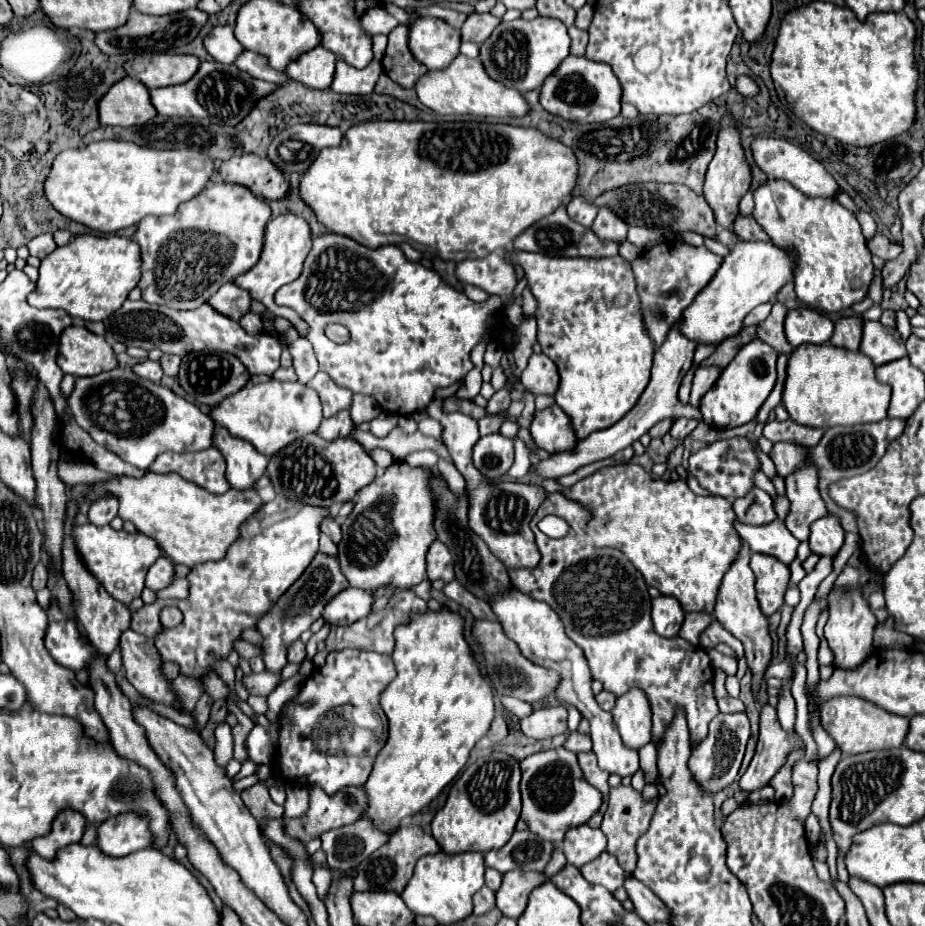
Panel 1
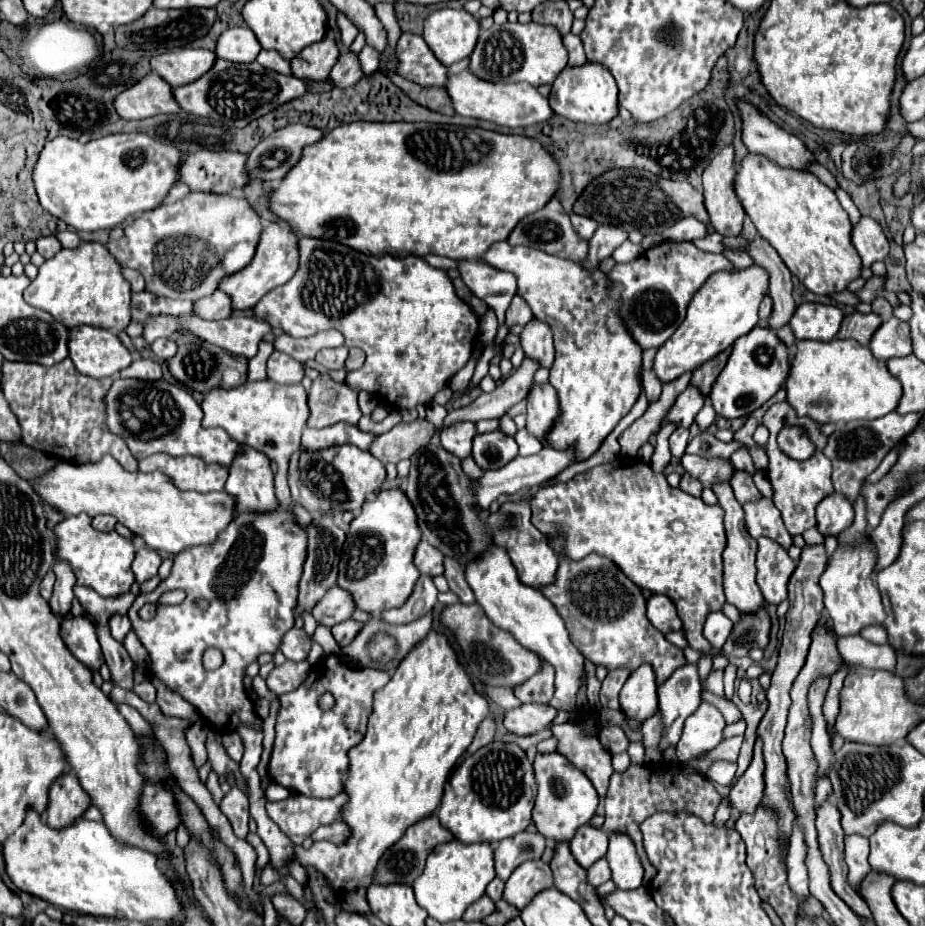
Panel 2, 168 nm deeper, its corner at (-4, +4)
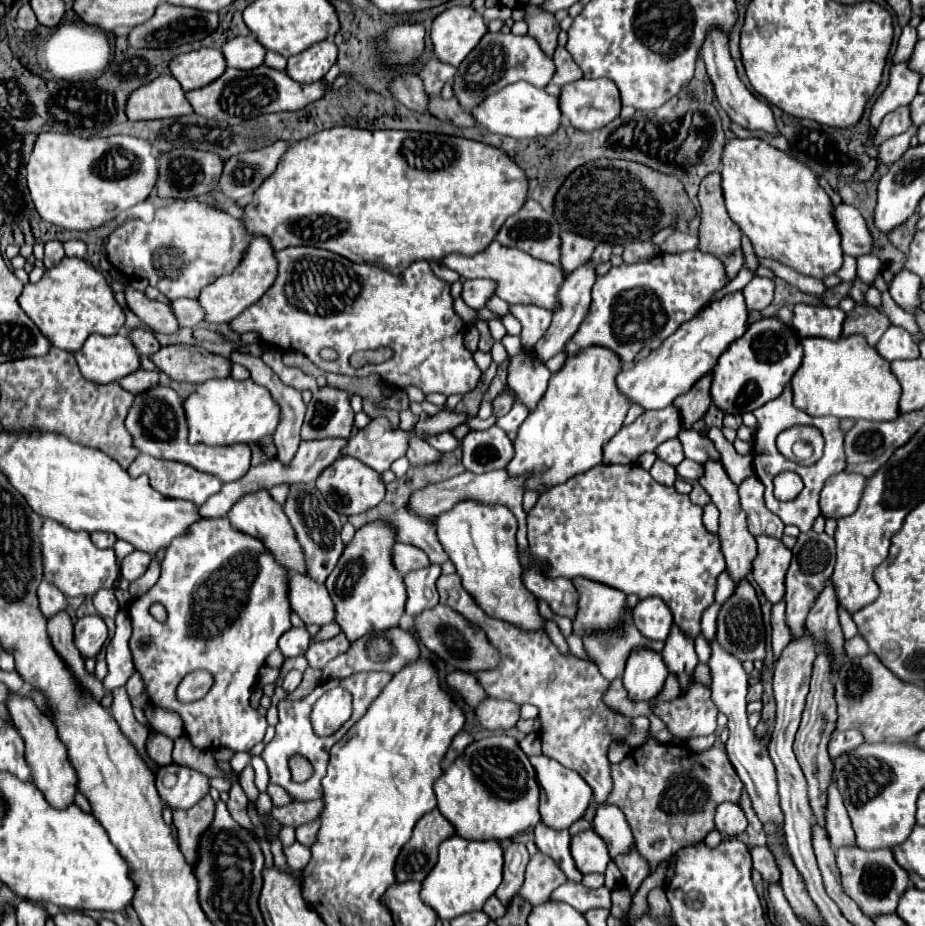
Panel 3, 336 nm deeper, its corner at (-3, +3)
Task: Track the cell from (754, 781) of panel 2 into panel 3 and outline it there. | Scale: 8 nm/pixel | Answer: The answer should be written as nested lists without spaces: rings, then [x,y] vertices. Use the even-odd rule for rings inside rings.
[[[731,802],[719,806],[719,810],[715,814],[715,828],[723,836],[729,836],[729,838],[743,834],[747,828],[747,820],[745,820],[741,806],[735,806]]]

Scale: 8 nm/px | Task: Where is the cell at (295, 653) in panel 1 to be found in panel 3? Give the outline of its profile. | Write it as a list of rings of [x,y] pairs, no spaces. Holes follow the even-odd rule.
[[[291,628],[279,638],[279,650],[285,654],[285,658],[291,656],[303,656],[309,646],[309,632],[305,628]]]

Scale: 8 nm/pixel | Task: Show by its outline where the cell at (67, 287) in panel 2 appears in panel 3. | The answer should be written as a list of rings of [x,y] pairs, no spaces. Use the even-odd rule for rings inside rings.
[[[65,258],[43,274],[37,284],[27,284],[19,296],[19,306],[35,322],[51,346],[77,352],[89,334],[115,336],[125,324],[125,314],[113,298],[105,276],[79,258]]]

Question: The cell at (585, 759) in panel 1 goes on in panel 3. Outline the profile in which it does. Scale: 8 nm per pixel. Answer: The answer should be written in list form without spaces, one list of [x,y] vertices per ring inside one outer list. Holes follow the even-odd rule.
[[[443,574],[437,580],[437,590],[441,604],[451,606],[469,622],[475,622],[499,652],[501,660],[495,668],[475,672],[475,678],[487,696],[537,706],[543,754],[575,770],[591,786],[595,802],[605,802],[613,786],[609,770],[611,764],[607,760],[609,746],[617,741],[625,742],[632,748],[643,746],[649,740],[649,718],[629,718],[609,708],[603,702],[603,694],[611,682],[599,674],[593,662],[581,660],[573,654],[561,654],[545,630],[521,630],[505,620],[487,616],[471,598],[471,594],[467,594],[467,590],[461,586],[457,574]]]

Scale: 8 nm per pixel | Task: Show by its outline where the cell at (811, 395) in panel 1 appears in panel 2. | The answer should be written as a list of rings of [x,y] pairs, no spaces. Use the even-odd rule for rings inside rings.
[[[832,339],[828,343],[820,341],[798,341],[796,343],[796,357],[790,367],[790,375],[786,379],[786,393],[788,403],[796,409],[798,417],[810,417],[816,423],[838,423],[838,421],[854,421],[854,419],[878,419],[888,415],[896,409],[902,397],[902,385],[888,373],[884,361],[876,359],[872,351],[858,341],[852,339]]]

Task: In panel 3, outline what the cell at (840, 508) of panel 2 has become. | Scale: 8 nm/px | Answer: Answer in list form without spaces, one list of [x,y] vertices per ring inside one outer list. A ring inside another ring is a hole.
[[[839,472],[831,476],[821,490],[821,512],[825,518],[843,518],[857,510],[867,478],[863,474]]]

